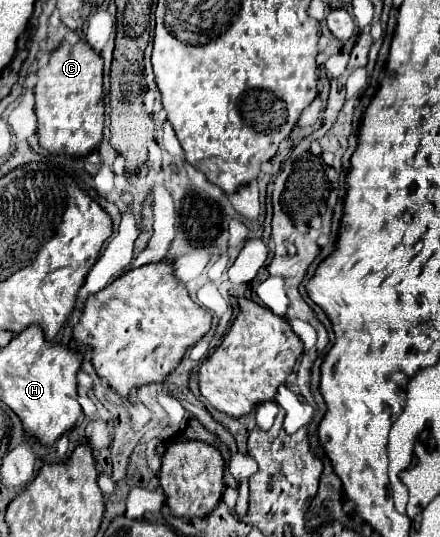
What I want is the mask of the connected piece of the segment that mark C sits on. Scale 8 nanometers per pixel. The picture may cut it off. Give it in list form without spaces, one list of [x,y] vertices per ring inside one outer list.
[[[86,41],[76,45],[62,43],[52,55],[46,67],[38,69],[36,117],[38,139],[44,149],[58,155],[88,155],[102,141],[104,127],[104,103],[102,103],[102,57],[96,55]]]

